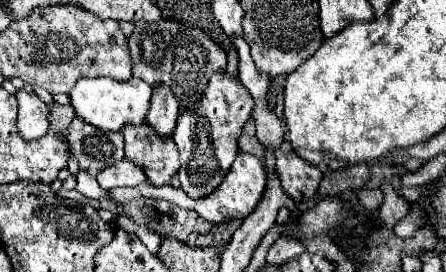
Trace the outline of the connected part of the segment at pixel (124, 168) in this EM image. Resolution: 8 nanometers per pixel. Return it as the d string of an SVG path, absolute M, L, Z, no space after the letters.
M122 159L122 161L118 161L118 165L102 169L98 173L96 181L100 183L102 189L136 187L136 185L142 185L146 181L146 175L142 173L142 169L138 169L138 165L134 165L132 161Z

